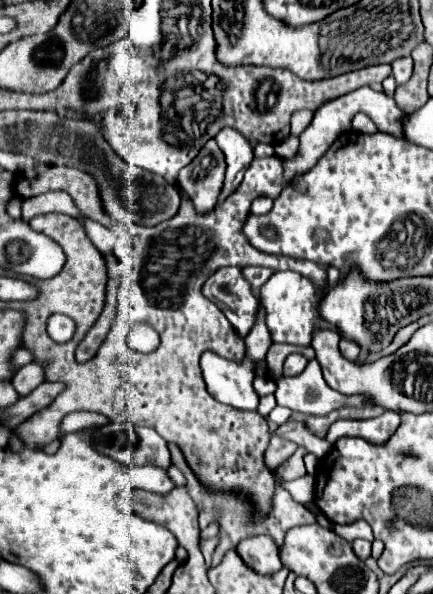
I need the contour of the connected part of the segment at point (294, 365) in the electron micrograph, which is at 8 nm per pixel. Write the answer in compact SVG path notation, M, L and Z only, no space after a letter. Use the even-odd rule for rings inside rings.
M290 354L284 360L284 374L300 374L306 368L306 358L302 354Z

